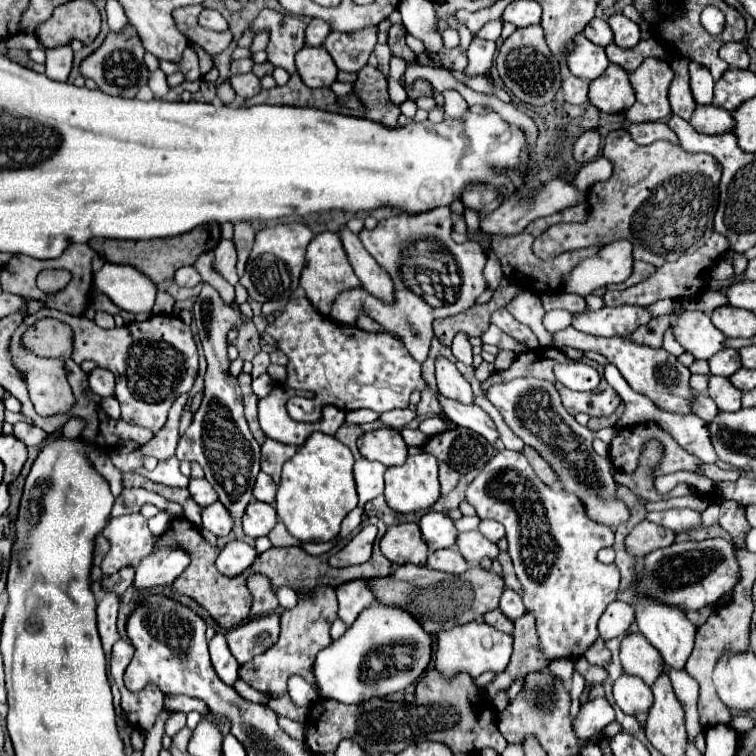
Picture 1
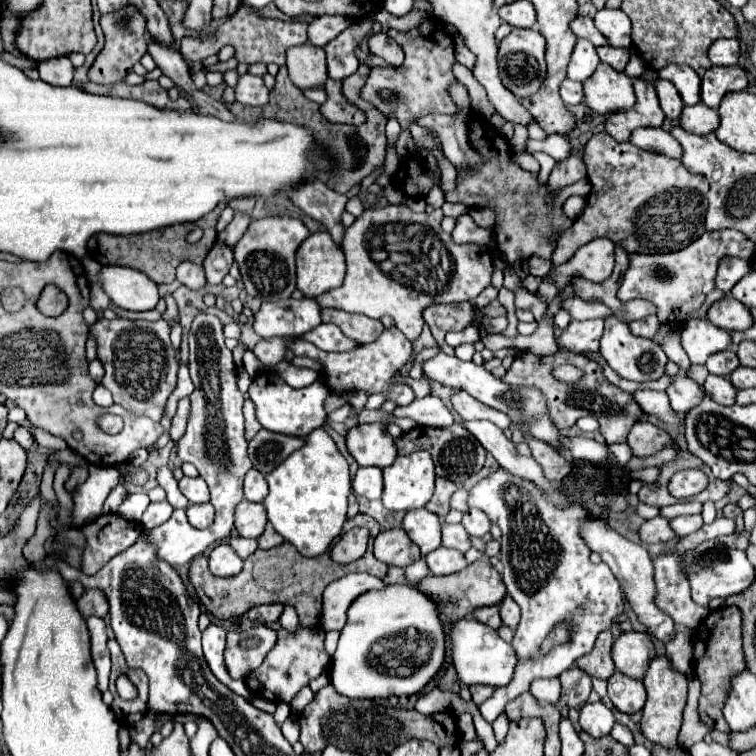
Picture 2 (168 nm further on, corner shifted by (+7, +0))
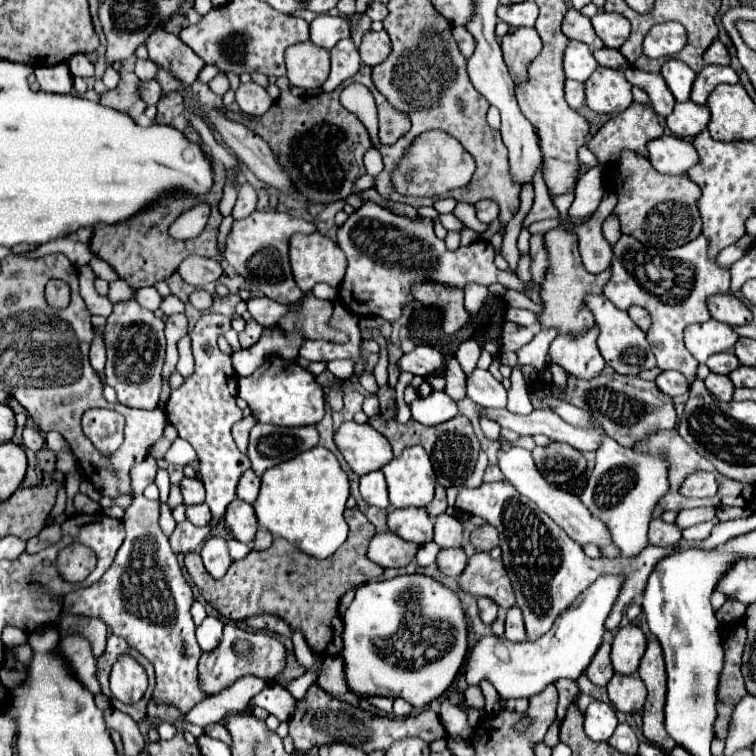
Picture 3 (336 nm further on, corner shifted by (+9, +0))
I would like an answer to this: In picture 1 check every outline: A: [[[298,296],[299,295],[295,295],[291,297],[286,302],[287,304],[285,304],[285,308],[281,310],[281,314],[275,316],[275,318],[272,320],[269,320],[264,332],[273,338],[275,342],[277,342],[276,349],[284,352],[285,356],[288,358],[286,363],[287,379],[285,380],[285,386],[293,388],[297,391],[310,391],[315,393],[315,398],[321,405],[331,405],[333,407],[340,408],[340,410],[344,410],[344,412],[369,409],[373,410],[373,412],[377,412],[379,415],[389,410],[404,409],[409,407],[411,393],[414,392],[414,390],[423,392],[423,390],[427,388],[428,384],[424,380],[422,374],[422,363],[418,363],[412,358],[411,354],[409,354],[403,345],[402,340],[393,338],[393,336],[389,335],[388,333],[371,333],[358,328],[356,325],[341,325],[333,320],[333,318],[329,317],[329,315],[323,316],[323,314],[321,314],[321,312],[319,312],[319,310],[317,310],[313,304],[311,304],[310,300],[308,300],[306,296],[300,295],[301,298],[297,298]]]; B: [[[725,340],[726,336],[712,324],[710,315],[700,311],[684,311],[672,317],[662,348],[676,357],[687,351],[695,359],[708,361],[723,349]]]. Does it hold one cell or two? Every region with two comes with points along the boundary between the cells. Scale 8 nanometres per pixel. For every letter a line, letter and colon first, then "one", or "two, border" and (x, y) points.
A: one
B: two, border (670, 328), (674, 339), (685, 351)

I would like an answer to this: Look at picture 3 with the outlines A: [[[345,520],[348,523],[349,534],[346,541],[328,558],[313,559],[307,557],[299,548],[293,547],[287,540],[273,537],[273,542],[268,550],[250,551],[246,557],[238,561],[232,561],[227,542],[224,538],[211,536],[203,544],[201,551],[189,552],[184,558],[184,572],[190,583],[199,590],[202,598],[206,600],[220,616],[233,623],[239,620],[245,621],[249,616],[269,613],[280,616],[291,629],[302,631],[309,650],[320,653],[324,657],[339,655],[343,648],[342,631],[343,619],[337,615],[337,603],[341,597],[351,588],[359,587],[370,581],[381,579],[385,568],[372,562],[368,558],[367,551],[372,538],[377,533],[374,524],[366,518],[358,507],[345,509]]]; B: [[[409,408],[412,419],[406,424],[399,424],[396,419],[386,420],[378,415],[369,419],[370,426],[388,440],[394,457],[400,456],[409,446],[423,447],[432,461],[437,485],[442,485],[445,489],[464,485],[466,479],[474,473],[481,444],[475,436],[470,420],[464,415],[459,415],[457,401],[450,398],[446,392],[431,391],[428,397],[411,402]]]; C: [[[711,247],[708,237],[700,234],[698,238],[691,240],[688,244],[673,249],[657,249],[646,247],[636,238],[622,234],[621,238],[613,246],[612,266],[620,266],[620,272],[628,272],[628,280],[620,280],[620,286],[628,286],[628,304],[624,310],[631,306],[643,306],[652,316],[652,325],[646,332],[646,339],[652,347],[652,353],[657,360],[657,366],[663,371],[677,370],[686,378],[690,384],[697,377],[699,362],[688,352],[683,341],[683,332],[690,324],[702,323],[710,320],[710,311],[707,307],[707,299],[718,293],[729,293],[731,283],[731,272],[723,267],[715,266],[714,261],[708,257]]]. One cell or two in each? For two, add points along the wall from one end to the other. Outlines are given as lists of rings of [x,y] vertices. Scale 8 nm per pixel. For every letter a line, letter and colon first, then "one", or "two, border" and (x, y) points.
A: two, border (199, 553), (203, 566), (215, 578), (221, 577), (226, 573), (232, 561)
B: two, border (458, 415), (441, 423), (427, 426), (412, 419)
C: one

